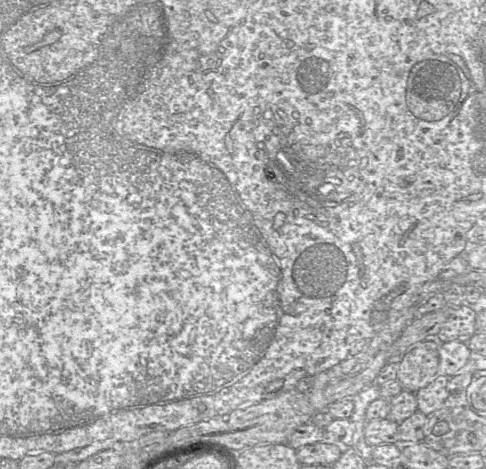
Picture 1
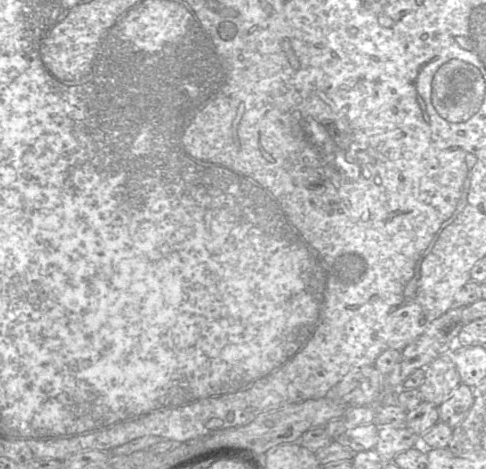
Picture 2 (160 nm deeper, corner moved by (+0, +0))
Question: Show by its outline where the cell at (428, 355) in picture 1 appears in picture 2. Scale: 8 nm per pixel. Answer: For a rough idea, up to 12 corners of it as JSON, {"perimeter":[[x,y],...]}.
{"perimeter":[[451,353],[425,367],[418,388],[439,406],[461,379]]}

